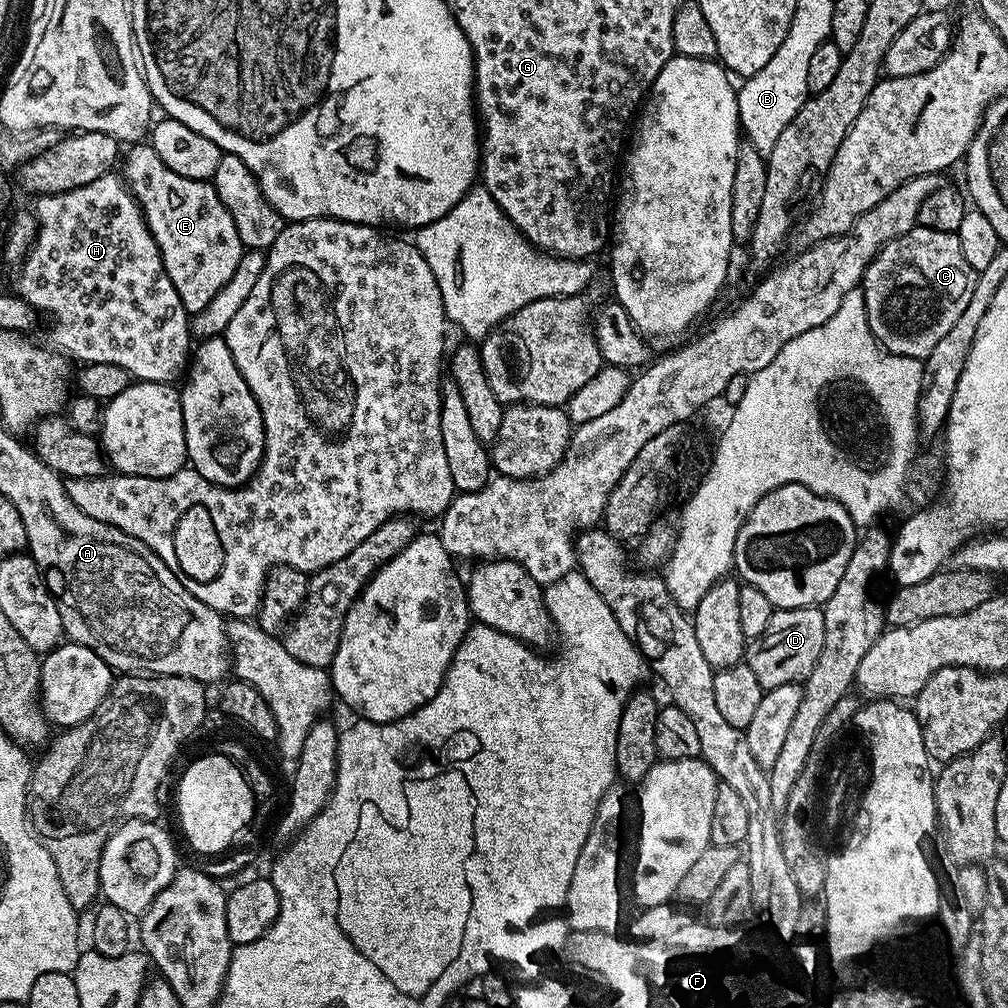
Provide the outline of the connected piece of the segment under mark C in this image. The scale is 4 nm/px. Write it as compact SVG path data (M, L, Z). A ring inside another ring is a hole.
M919 226L911 228L906 234L894 238L884 245L872 261L868 263L868 268L864 272L862 291L866 304L866 318L870 322L870 330L874 334L874 338L886 352L893 352L899 356L909 356L915 360L923 360L930 354L930 350L934 350L935 344L954 327L954 321L962 315L962 310L966 310L966 305L970 303L970 294L974 294L976 278L977 273L972 271L970 262L966 262L966 258L962 258L962 246L958 242L955 232L939 232Z

